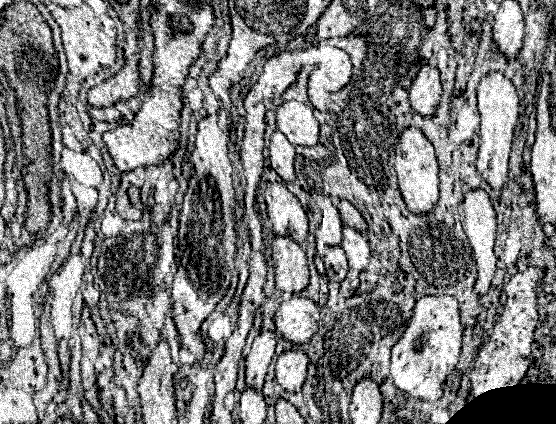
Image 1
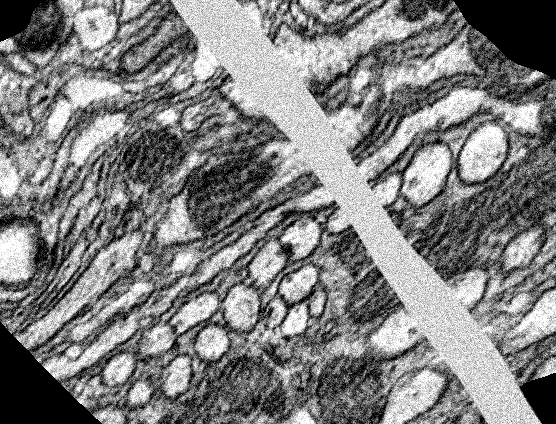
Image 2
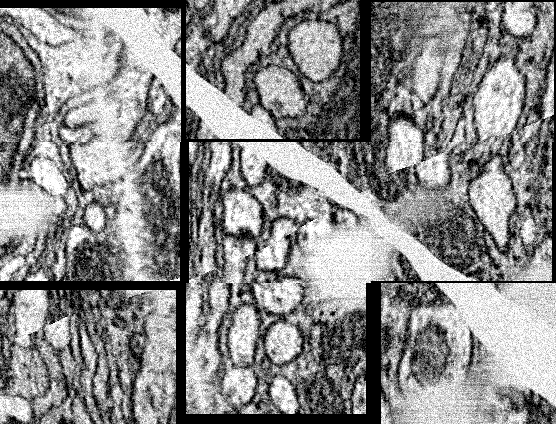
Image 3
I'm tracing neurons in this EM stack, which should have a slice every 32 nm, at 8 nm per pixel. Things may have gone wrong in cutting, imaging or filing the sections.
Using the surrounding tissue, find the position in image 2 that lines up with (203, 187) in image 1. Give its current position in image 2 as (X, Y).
(250, 167)

